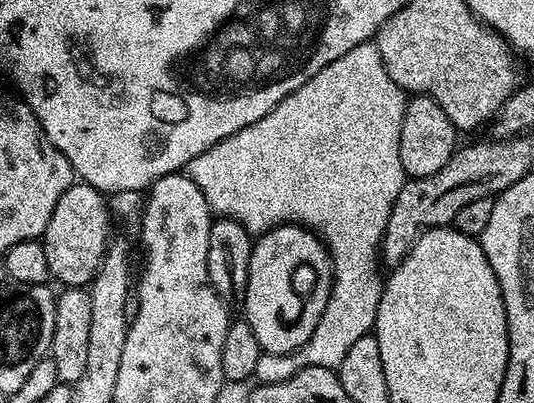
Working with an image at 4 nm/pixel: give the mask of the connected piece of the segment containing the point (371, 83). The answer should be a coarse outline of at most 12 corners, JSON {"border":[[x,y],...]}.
{"border":[[352,46],[190,160],[211,213],[301,224],[334,281],[309,351],[373,333],[407,93]]}

